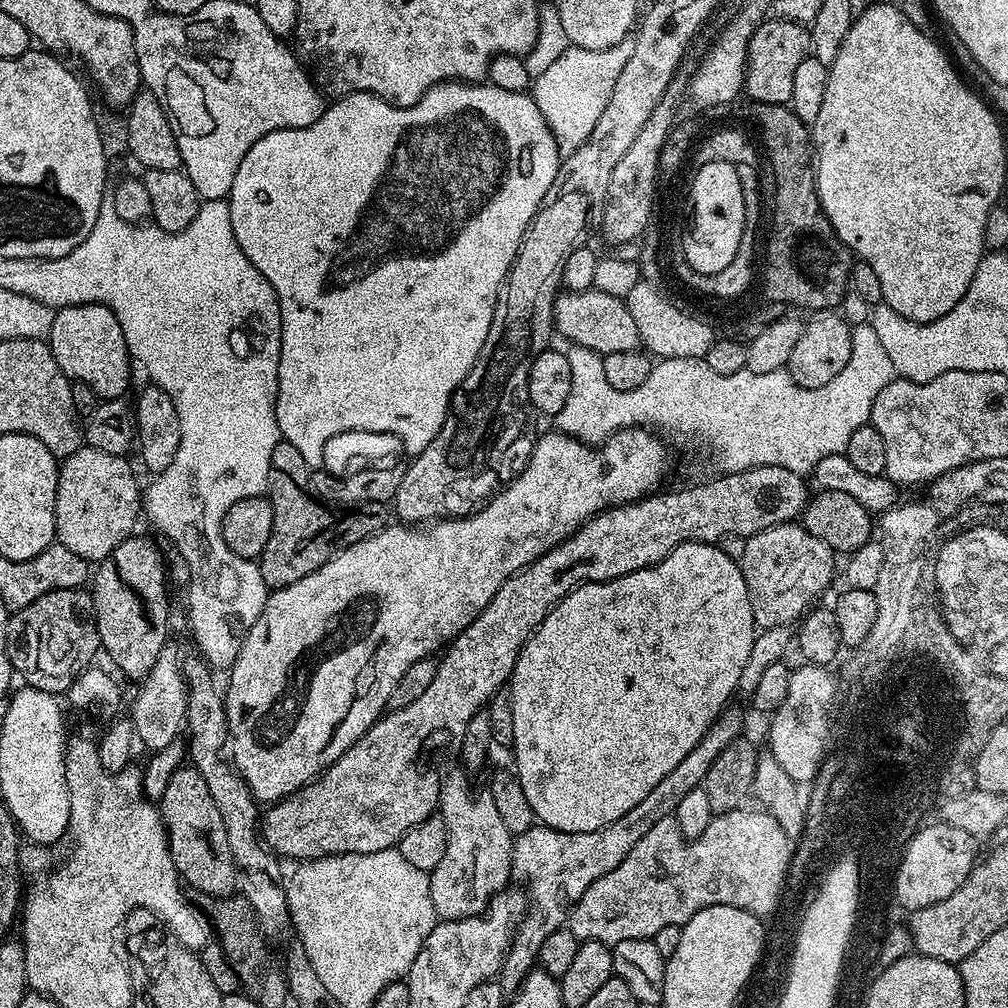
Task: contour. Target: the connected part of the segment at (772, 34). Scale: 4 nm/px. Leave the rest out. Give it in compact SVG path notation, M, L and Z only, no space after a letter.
M793 20L765 21L749 44L749 66L745 77L745 89L752 100L763 104L788 104L794 88L795 71L801 62L809 59L813 51L811 31Z

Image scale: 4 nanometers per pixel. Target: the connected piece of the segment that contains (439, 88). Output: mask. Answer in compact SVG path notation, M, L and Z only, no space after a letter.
M441 82L434 85L433 88L429 88L420 100L416 104L410 105L409 108L399 108L397 104L391 104L389 100L375 96L373 92L351 92L349 96L333 99L325 107L318 122L305 128L283 128L277 132L271 132L258 142L254 142L254 146L250 146L246 158L242 158L242 166L238 166L238 174L234 174L232 191L226 197L230 210L230 222L234 226L234 238L238 238L238 246L242 246L242 254L246 254L246 258L250 258L250 262L263 274L266 282L270 282L280 303L280 365L278 366L276 394L277 426L280 427L281 437L285 441L288 439L289 446L306 463L314 464L312 466L319 465L326 442L330 438L334 438L334 434L342 434L350 430L389 432L400 440L401 449L409 457L422 454L422 450L426 450L426 446L430 446L430 442L434 442L438 430L442 430L444 420L448 417L452 406L452 395L461 388L464 379L470 374L478 354L486 342L486 334L490 334L490 322L496 309L496 300L502 295L504 282L508 279L508 272L512 269L512 263L518 254L522 238L526 234L533 216L540 209L540 204L546 198L546 190L550 190L561 163L561 150L556 145L556 139L542 114L542 110L538 108L532 96L527 91L515 92L498 88L491 82L480 82L475 86L468 82Z

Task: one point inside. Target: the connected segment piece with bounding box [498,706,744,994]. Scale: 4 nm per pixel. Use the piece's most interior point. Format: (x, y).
(555, 868)

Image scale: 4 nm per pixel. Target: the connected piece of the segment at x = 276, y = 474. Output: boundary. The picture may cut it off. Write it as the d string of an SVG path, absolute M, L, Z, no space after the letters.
M273 470L268 474L268 486L266 498L272 503L272 529L270 538L266 538L266 546L258 557L258 576L269 584L269 589L285 588L302 578L306 578L314 570L318 570L332 559L342 548L349 548L355 540L361 540L364 536L371 536L377 531L378 523L372 516L367 516L367 511L356 510L352 520L347 516L347 511L337 510L327 503L321 502L312 495L311 491L300 489L300 484L288 472Z

